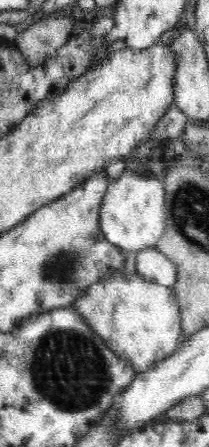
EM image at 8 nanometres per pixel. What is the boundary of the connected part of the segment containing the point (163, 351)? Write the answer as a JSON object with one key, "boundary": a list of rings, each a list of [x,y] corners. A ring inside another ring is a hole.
{"boundary":[[[114,272],[110,278],[90,284],[71,306],[80,311],[86,325],[104,339],[116,356],[130,361],[137,373],[152,369],[155,362],[170,356],[183,338],[179,306],[172,288],[148,281],[138,274]]]}

